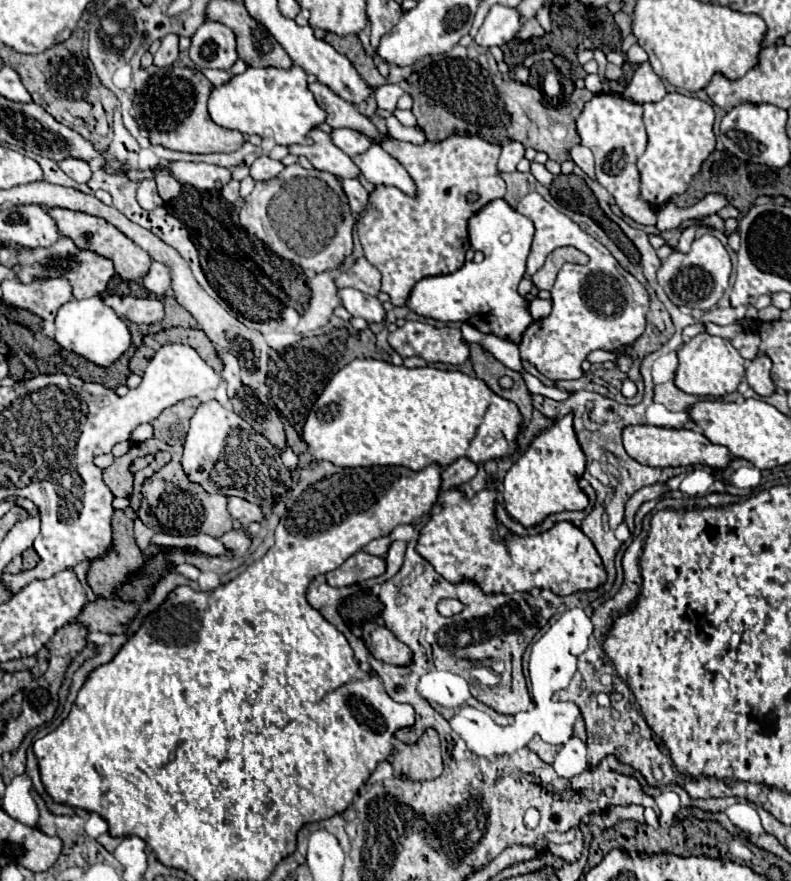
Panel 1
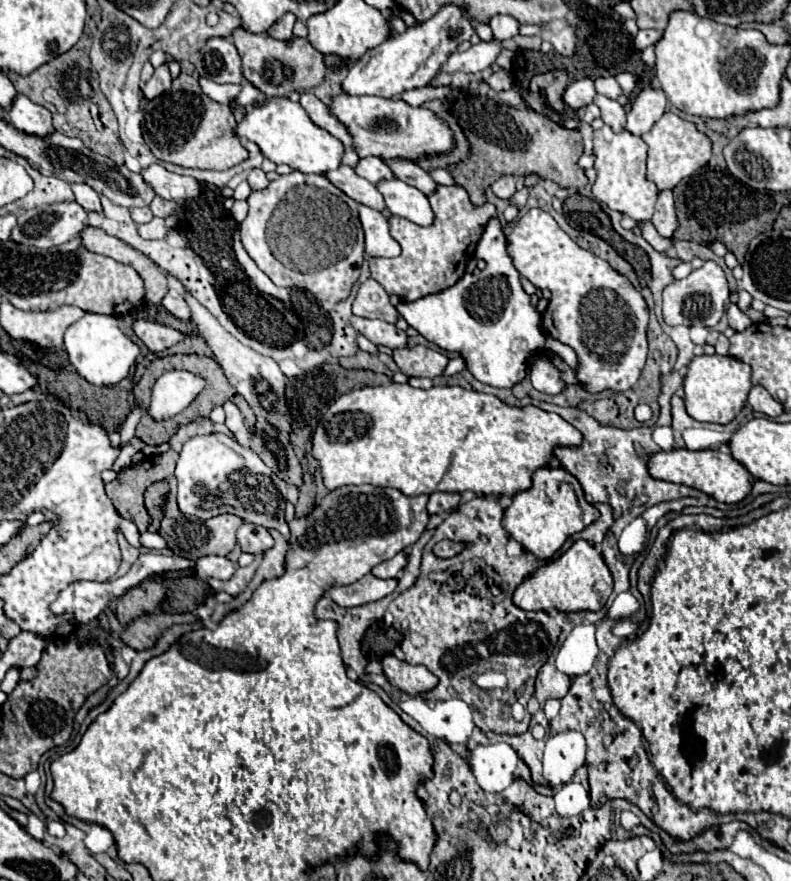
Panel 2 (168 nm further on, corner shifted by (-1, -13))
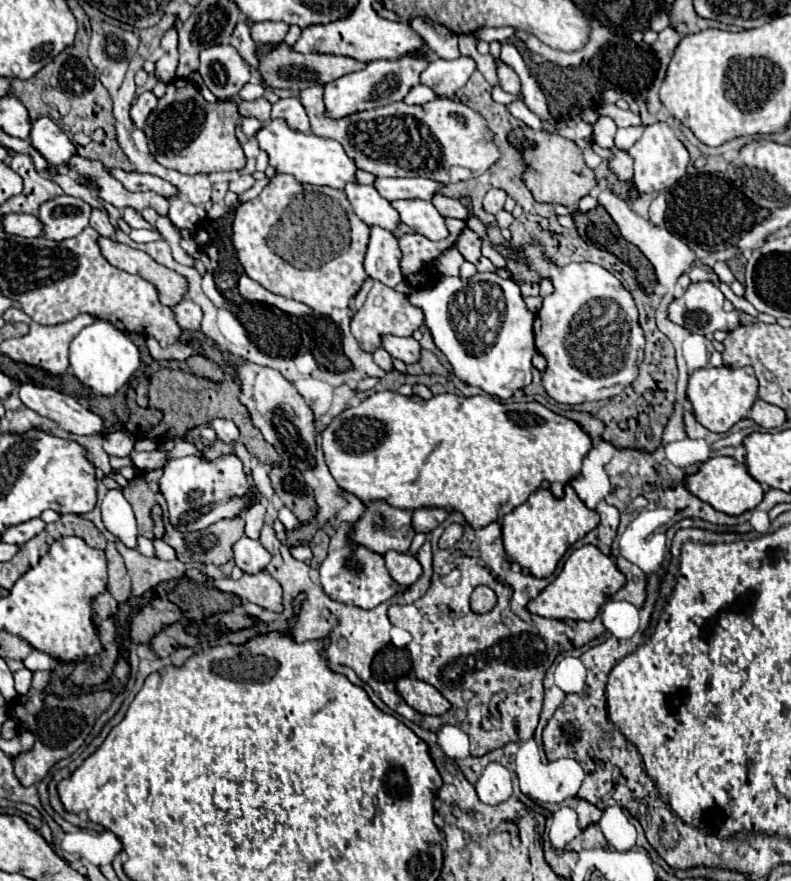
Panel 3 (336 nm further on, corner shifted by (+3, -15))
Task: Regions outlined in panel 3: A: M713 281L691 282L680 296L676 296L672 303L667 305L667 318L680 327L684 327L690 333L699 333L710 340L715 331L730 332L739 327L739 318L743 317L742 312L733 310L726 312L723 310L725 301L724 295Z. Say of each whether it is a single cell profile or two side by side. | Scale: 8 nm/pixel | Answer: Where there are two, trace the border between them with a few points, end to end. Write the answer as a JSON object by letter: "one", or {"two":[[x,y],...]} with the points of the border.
{"A":"one"}

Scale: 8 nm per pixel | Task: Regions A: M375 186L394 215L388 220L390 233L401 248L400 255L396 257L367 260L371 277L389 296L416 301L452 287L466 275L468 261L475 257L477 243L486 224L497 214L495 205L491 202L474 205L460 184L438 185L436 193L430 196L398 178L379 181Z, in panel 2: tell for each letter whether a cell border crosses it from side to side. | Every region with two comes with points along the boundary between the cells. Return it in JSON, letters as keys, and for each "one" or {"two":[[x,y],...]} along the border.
{"A":{"two":[[428,196],[427,199],[434,216],[431,224],[422,226],[402,216],[394,216]]}}

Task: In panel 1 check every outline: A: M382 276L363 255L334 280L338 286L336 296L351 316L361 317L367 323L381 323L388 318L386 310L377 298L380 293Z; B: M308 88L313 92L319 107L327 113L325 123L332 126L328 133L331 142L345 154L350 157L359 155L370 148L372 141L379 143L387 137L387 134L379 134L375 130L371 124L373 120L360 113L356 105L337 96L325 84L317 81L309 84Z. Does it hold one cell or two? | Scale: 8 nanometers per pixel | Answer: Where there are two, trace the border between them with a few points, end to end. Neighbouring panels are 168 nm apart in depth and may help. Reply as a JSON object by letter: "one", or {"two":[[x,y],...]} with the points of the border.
{"A":{"two":[[338,288],[354,287],[376,297]]},"B":{"two":[[332,128],[351,127],[366,134],[372,140]]}}

